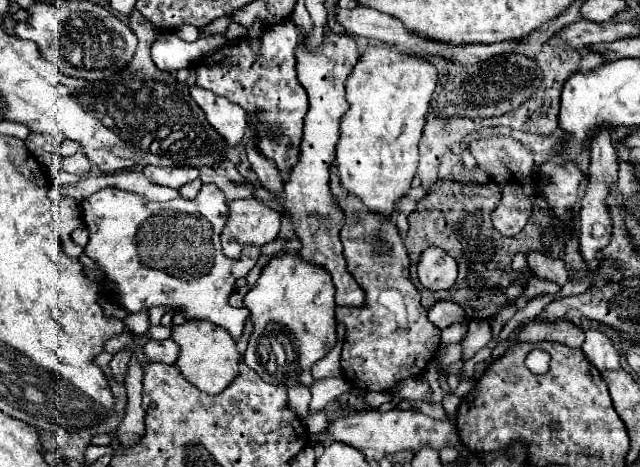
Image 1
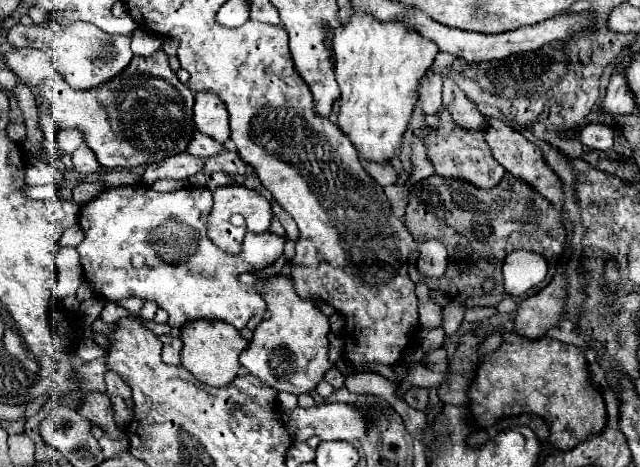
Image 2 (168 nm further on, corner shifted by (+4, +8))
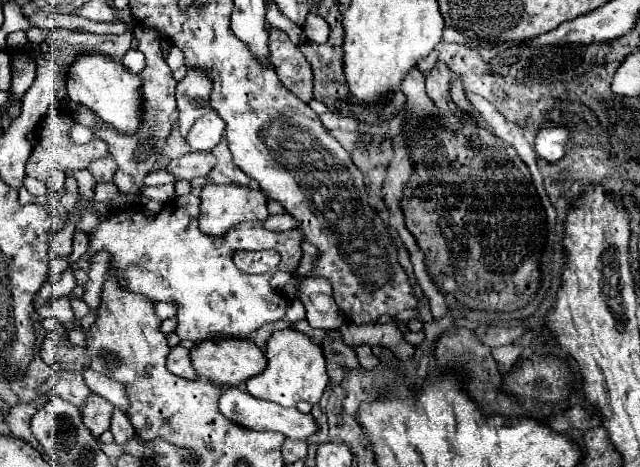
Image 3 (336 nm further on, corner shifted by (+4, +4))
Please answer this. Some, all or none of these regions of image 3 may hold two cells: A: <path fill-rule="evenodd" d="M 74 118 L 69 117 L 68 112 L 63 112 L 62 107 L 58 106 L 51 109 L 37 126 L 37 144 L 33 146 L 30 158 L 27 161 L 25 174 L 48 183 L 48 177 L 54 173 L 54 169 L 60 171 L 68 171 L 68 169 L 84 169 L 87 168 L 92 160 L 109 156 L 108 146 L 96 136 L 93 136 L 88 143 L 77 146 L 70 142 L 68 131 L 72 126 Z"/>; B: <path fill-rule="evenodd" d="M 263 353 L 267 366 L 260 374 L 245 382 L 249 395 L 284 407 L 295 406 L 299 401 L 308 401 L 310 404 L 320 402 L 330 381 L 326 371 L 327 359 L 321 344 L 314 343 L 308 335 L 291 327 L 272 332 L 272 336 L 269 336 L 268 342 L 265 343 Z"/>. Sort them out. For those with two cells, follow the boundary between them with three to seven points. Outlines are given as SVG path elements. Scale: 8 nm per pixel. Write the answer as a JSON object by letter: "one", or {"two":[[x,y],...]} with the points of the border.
{"A":"one","B":"one"}

